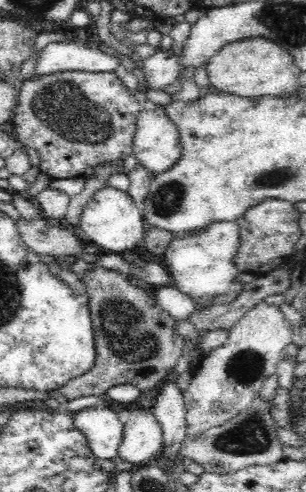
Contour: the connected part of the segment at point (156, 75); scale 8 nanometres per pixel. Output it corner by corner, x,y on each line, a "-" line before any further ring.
171,48
158,49
148,59
144,60
143,73
149,89
162,91
171,83
177,82
181,66
178,64
179,56

